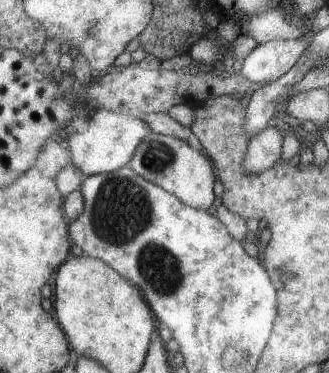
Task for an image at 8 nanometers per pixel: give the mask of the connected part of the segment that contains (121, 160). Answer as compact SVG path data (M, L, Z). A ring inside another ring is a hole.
M98 110L88 121L89 129L80 134L70 133L65 142L71 154L71 162L78 164L86 177L110 173L129 165L138 146L152 132L152 126L148 126L148 122L144 122L141 117L114 110Z

